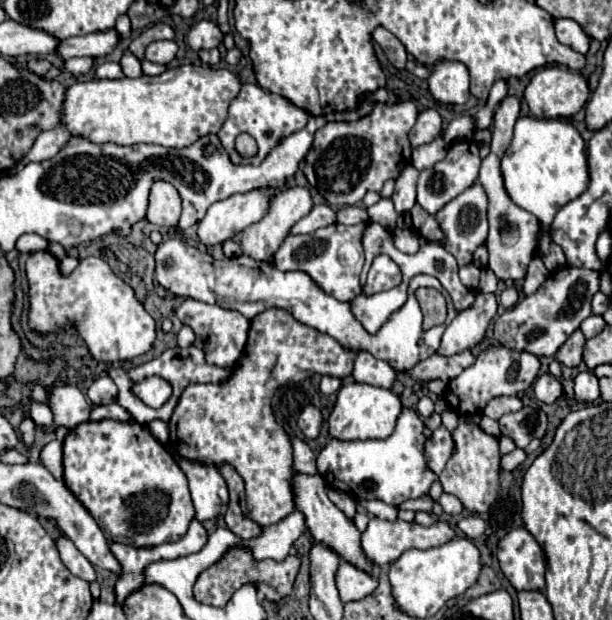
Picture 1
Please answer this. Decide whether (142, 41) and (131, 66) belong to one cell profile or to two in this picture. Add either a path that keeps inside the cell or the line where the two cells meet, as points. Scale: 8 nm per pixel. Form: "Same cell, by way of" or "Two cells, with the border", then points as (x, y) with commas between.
Two cells, with the border (129, 49), (139, 60), (141, 60)

